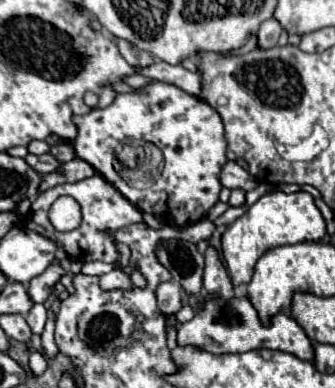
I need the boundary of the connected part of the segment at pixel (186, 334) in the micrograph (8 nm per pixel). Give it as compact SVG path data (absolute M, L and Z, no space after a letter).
M206 296L206 304L202 310L196 312L196 316L180 324L178 328L178 344L180 346L194 346L204 352L212 354L226 354L226 352L250 352L250 350L280 350L288 352L300 360L312 362L312 340L304 334L304 328L290 318L288 314L276 314L272 318L270 326L262 326L258 320L258 312L250 304L248 298L232 298L232 300L222 300L222 298L210 298Z

